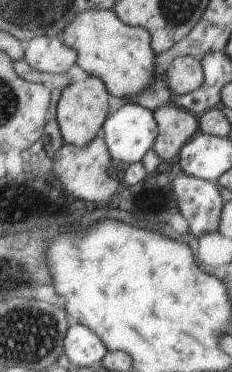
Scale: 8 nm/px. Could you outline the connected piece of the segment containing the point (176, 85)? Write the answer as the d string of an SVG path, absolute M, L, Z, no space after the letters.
M190 55L174 58L165 70L167 87L173 97L192 92L204 84L200 61Z

